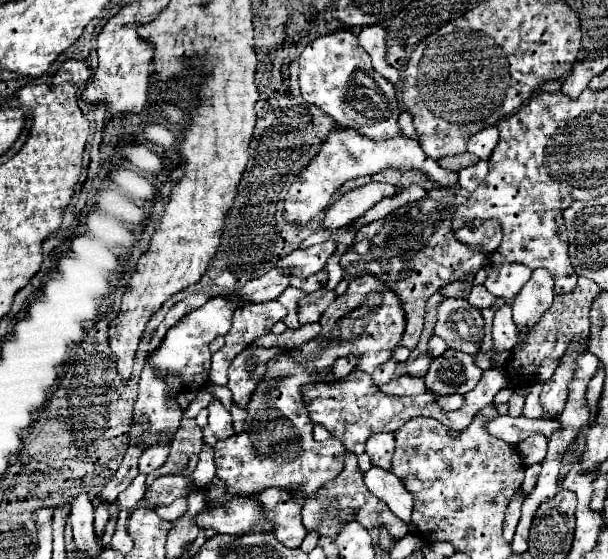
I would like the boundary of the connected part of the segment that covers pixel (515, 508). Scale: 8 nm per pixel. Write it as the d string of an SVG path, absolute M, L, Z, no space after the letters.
M517 493L511 499L508 509L506 509L505 521L503 524L504 541L506 541L506 543L510 543L510 541L512 541L512 535L514 535L514 529L516 529L520 519L521 506L524 499L524 495Z

